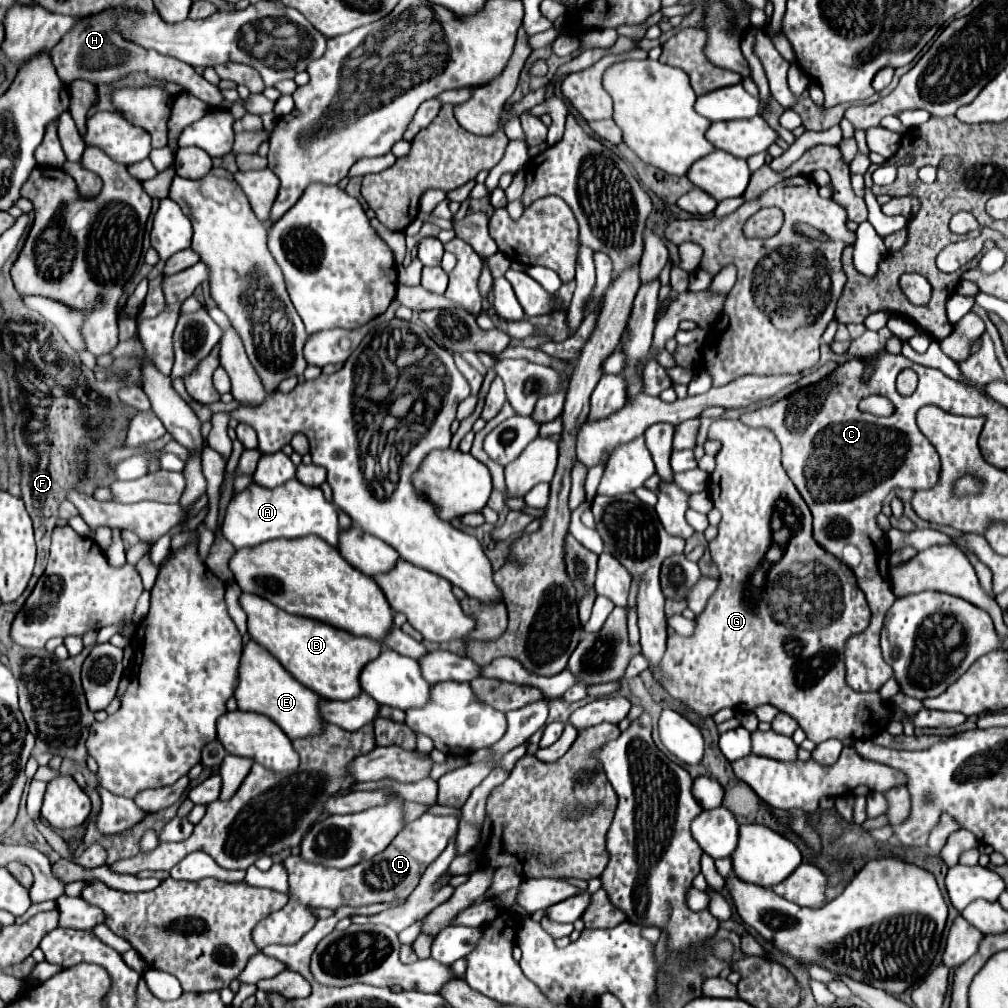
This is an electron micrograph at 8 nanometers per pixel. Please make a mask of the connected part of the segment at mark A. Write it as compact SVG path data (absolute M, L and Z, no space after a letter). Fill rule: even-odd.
M292 479L286 485L276 489L264 489L250 483L242 493L238 493L224 517L222 525L224 537L234 545L234 549L254 547L272 539L296 539L304 535L318 535L330 545L338 545L340 527L338 527L338 507L324 497L318 487L306 487L300 481Z

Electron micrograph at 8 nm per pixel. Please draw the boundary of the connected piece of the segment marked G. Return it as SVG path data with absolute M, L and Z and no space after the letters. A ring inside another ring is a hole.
M716 419L707 434L707 440L717 440L722 443L722 447L726 447L728 453L718 453L716 455L716 469L714 473L710 475L710 495L712 495L712 501L714 501L714 507L720 509L722 513L722 521L720 521L720 527L718 527L718 537L714 541L710 541L708 549L710 549L710 555L712 555L712 561L716 563L718 571L720 571L720 583L718 583L718 589L714 591L714 595L708 599L704 611L700 615L696 615L694 619L694 633L690 637L684 637L684 635L670 635L668 637L668 649L666 649L666 655L662 659L662 671L666 673L668 677L668 683L664 685L664 689L684 701L690 709L694 709L696 713L700 715L714 715L716 711L724 709L724 707L730 707L734 711L754 711L758 705L762 703L770 703L774 705L778 711L784 711L788 713L792 719L798 721L800 729L806 733L806 737L810 741L814 741L816 745L826 741L826 739L846 739L846 737L852 737L852 739L872 739L874 735L882 733L890 721L890 703L882 703L880 695L878 693L868 693L868 695L862 695L862 693L856 693L852 691L846 681L844 681L844 641L850 637L850 635L856 635L856 633L862 633L868 623L870 623L870 609L868 609L868 603L864 599L864 593L860 591L860 587L856 585L856 577L852 573L850 567L846 567L842 561L838 561L834 555L826 553L812 537L812 513L808 509L808 505L804 503L804 499L800 497L798 489L794 487L794 483L790 481L788 473L782 469L781 463L781 446L778 445L778 439L774 437L774 433L770 433L770 429L754 429L756 425L758 427L766 425L760 425L762 419L752 419L752 425L744 425L738 419ZM778 515L778 529L774 529L774 523L772 523L772 517ZM778 531L786 531L786 535L790 535L790 539L786 541L784 549L782 549L782 559L778 563L768 563L766 561L766 553L768 549L774 545L774 535ZM808 579L812 579L812 597L804 597L806 593L800 591L796 595L794 589L796 589L796 583L800 585L800 589L808 589L804 587L808 583Z

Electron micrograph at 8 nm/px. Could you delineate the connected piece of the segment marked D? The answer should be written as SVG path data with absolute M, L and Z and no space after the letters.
M424 813L416 821L408 823L382 853L352 865L350 869L330 869L322 863L314 865L310 861L302 861L300 855L290 855L284 861L290 883L290 901L280 911L274 911L256 925L252 935L254 943L258 949L264 949L272 943L296 943L316 923L316 919L310 915L310 907L336 909L342 905L370 905L408 897L416 889L424 869L446 849L456 833L458 817Z

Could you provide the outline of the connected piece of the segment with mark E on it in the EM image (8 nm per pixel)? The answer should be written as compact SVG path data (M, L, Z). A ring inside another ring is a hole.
M248 641L242 659L240 659L240 681L234 693L240 711L252 711L270 717L292 741L302 737L314 737L322 733L324 719L320 715L320 697L318 693L306 689L302 683L294 681L280 661L274 659L266 649L258 647L254 641Z

